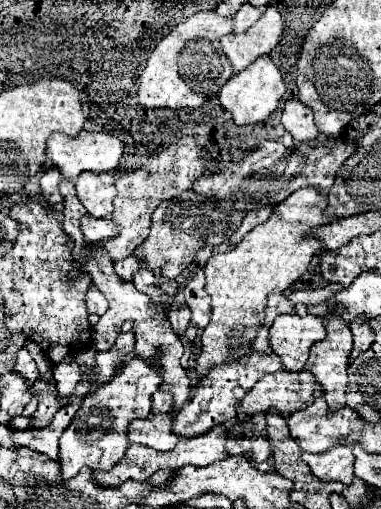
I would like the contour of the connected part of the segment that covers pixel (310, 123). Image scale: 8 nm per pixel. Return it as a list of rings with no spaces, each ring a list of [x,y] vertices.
[[[298,99],[286,101],[284,113],[282,113],[282,125],[296,141],[310,141],[318,137],[312,109],[300,103]]]

